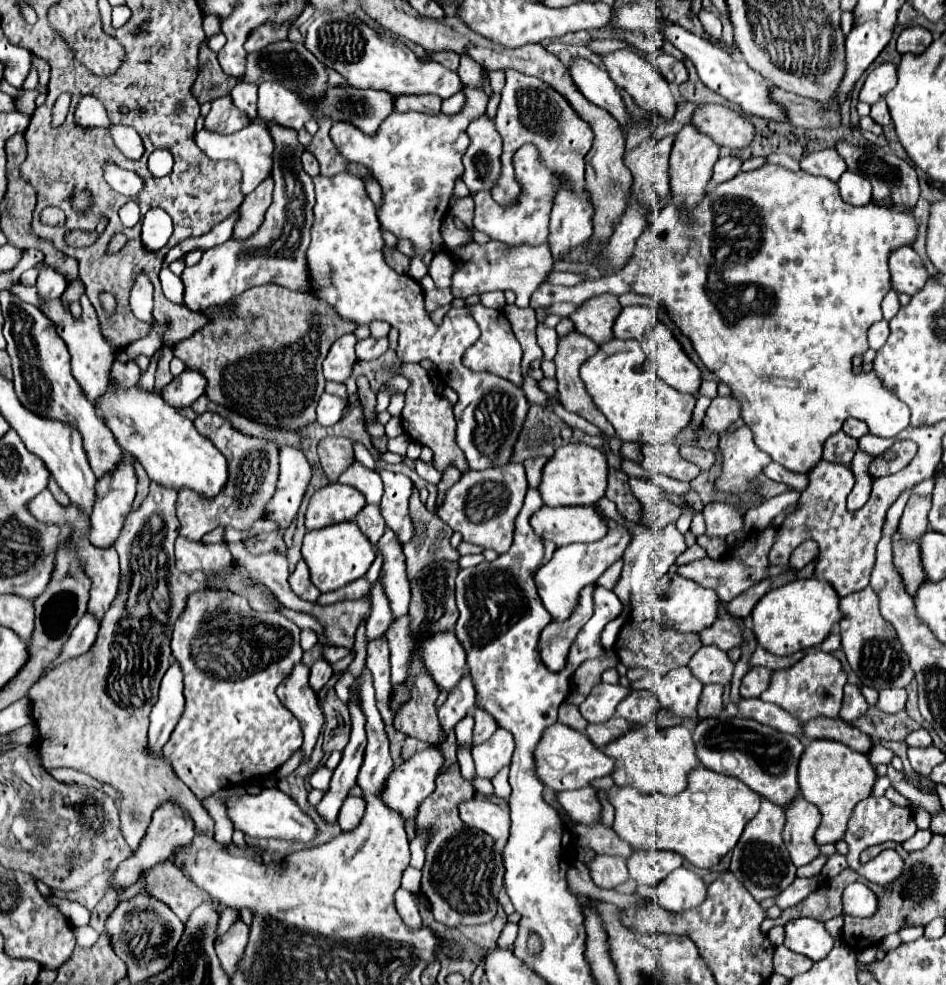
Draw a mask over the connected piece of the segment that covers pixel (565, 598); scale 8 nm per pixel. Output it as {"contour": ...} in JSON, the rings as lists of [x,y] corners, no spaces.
{"contour":[[[605,519],[605,521],[609,521],[609,537],[603,537],[601,541],[589,543],[589,545],[565,545],[565,547],[559,547],[555,551],[553,559],[537,571],[535,581],[537,581],[539,597],[541,597],[543,605],[545,605],[545,609],[551,613],[553,621],[569,619],[573,609],[577,607],[579,591],[585,585],[593,585],[599,579],[599,575],[611,563],[615,563],[623,555],[623,551],[627,549],[627,545],[631,541],[629,531],[625,527],[621,527],[621,525],[617,525],[611,519]]]}

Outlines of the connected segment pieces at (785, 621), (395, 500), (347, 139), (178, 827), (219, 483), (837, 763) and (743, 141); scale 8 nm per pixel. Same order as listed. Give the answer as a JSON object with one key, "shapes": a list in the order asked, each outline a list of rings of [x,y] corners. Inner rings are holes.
{"shapes":[[[[793,579],[777,589],[771,589],[753,609],[753,633],[757,643],[775,655],[793,655],[801,649],[821,645],[833,625],[843,619],[839,611],[839,595],[827,581]]],[[[381,471],[379,475],[385,485],[381,513],[387,521],[387,527],[391,527],[399,535],[401,543],[409,543],[415,535],[415,527],[409,515],[409,497],[413,493],[413,483],[401,473],[395,475],[389,471]]],[[[462,87],[467,95],[467,103],[457,115],[425,115],[425,113],[399,113],[393,111],[378,128],[375,135],[365,135],[351,123],[333,123],[331,141],[343,157],[361,163],[377,177],[383,189],[383,205],[377,209],[379,223],[385,231],[393,233],[397,239],[409,239],[415,245],[417,255],[411,259],[409,277],[419,281],[428,274],[423,261],[423,253],[441,249],[441,225],[449,209],[449,199],[455,181],[463,175],[461,157],[469,147],[469,137],[465,125],[473,117],[485,113],[487,95],[477,89]],[[399,217],[407,217],[401,221]]],[[[165,801],[157,807],[157,811],[153,811],[153,821],[147,829],[147,835],[143,837],[139,849],[133,853],[131,859],[123,861],[115,873],[115,877],[111,879],[113,887],[129,887],[133,883],[137,883],[137,877],[141,877],[141,869],[149,869],[149,865],[161,861],[161,857],[169,857],[169,853],[173,853],[173,849],[177,849],[177,845],[185,845],[185,841],[191,841],[195,835],[195,823],[189,817],[189,813],[185,809],[181,809],[175,801]]],[[[109,377],[109,387],[101,397],[97,397],[95,411],[115,435],[119,447],[143,465],[149,479],[169,489],[189,487],[203,497],[215,497],[223,489],[227,481],[225,457],[209,439],[197,433],[191,419],[175,411],[157,391],[145,391],[139,387],[121,389]]],[[[811,741],[799,761],[799,787],[801,795],[823,815],[823,821],[815,833],[819,845],[837,843],[843,839],[855,805],[871,795],[875,779],[877,773],[867,755],[861,755],[835,741]]],[[[701,105],[693,115],[693,125],[729,149],[743,149],[755,137],[753,123],[725,105]]]]}

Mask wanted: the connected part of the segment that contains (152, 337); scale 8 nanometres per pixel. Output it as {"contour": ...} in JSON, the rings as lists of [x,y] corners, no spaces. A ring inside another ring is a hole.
{"contour":[[[154,323],[150,334],[144,339],[137,340],[126,348],[126,352],[130,357],[130,361],[134,361],[135,357],[143,354],[151,358],[157,350],[162,347],[162,336],[167,330],[167,325],[162,323]]]}

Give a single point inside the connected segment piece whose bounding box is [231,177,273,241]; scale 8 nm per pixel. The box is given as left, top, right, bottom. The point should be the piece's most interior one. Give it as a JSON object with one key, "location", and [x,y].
{"location":[252,213]}

